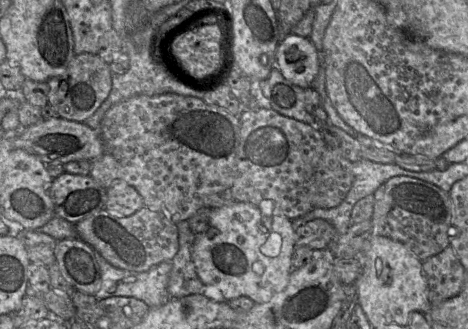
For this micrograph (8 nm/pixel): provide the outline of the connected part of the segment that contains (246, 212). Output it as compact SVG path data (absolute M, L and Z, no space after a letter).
M234 201L213 208L208 225L193 244L197 275L205 285L218 288L226 302L245 296L255 304L267 303L288 284L297 247L295 230L286 216L266 216L251 203Z

